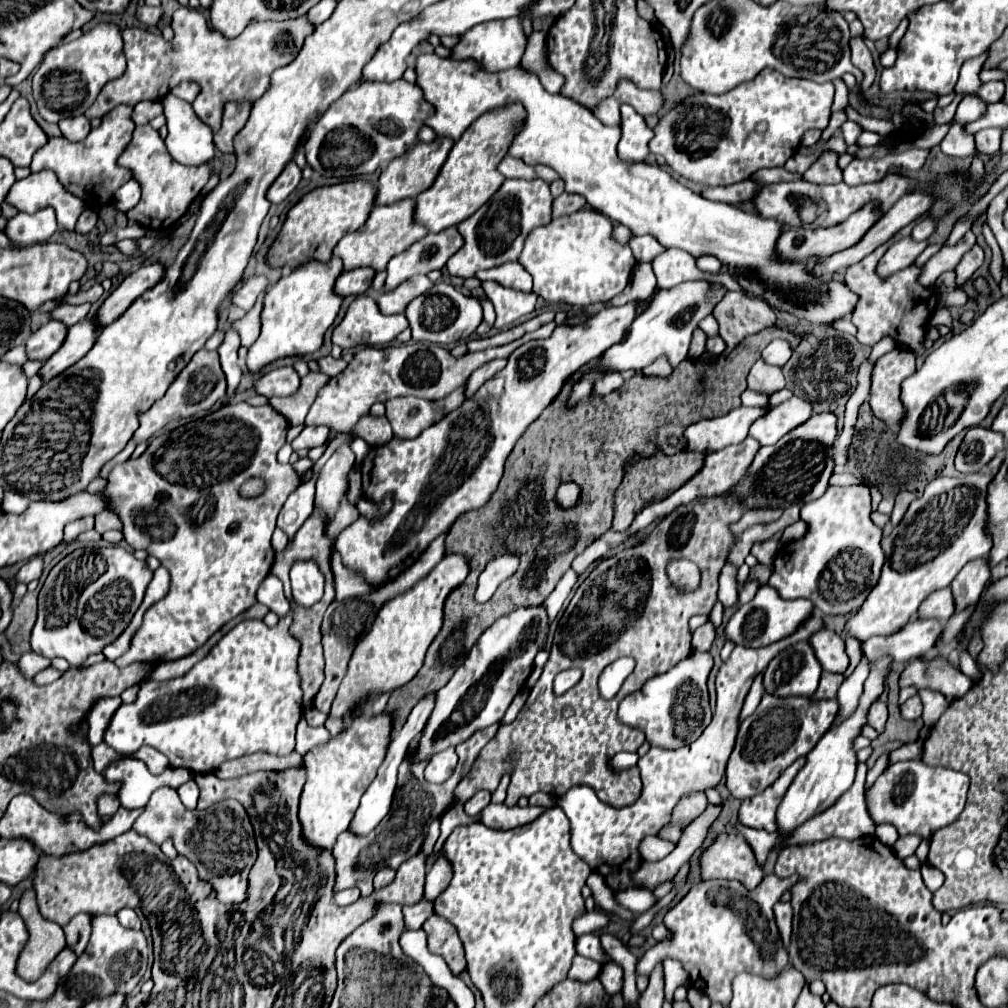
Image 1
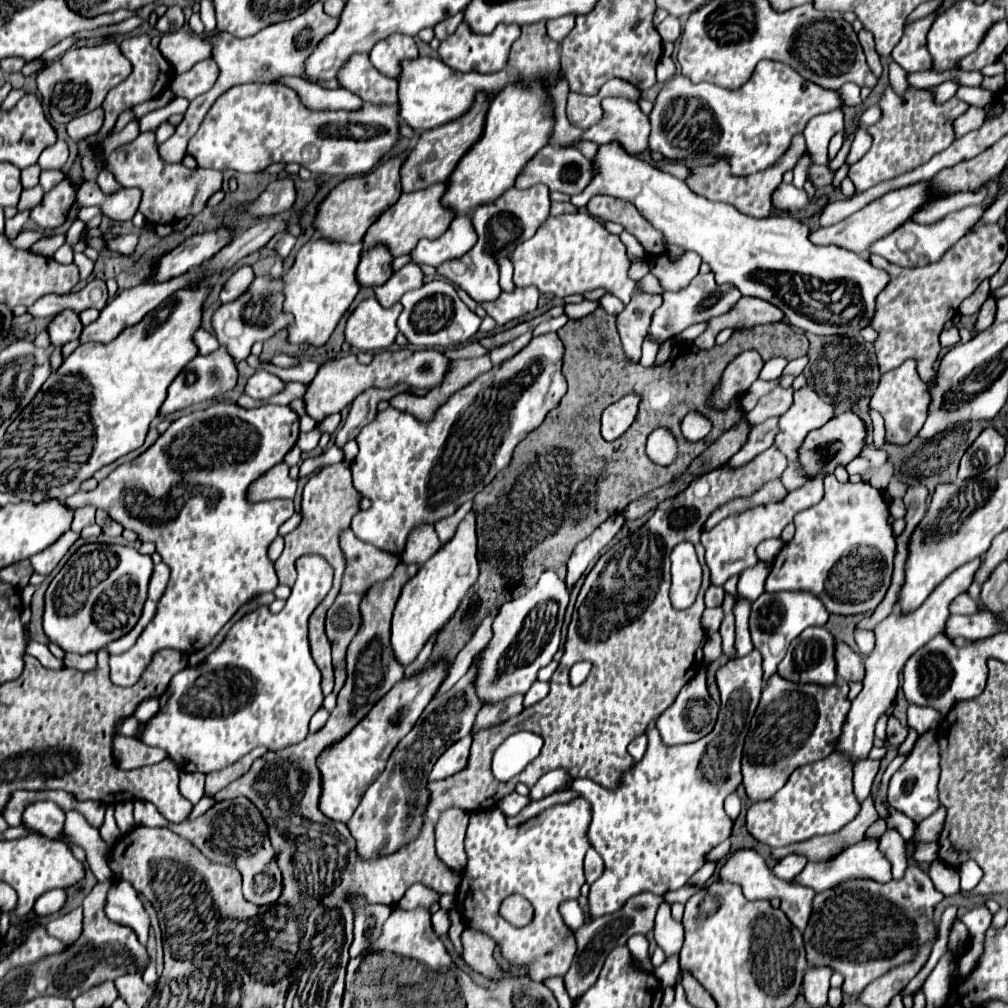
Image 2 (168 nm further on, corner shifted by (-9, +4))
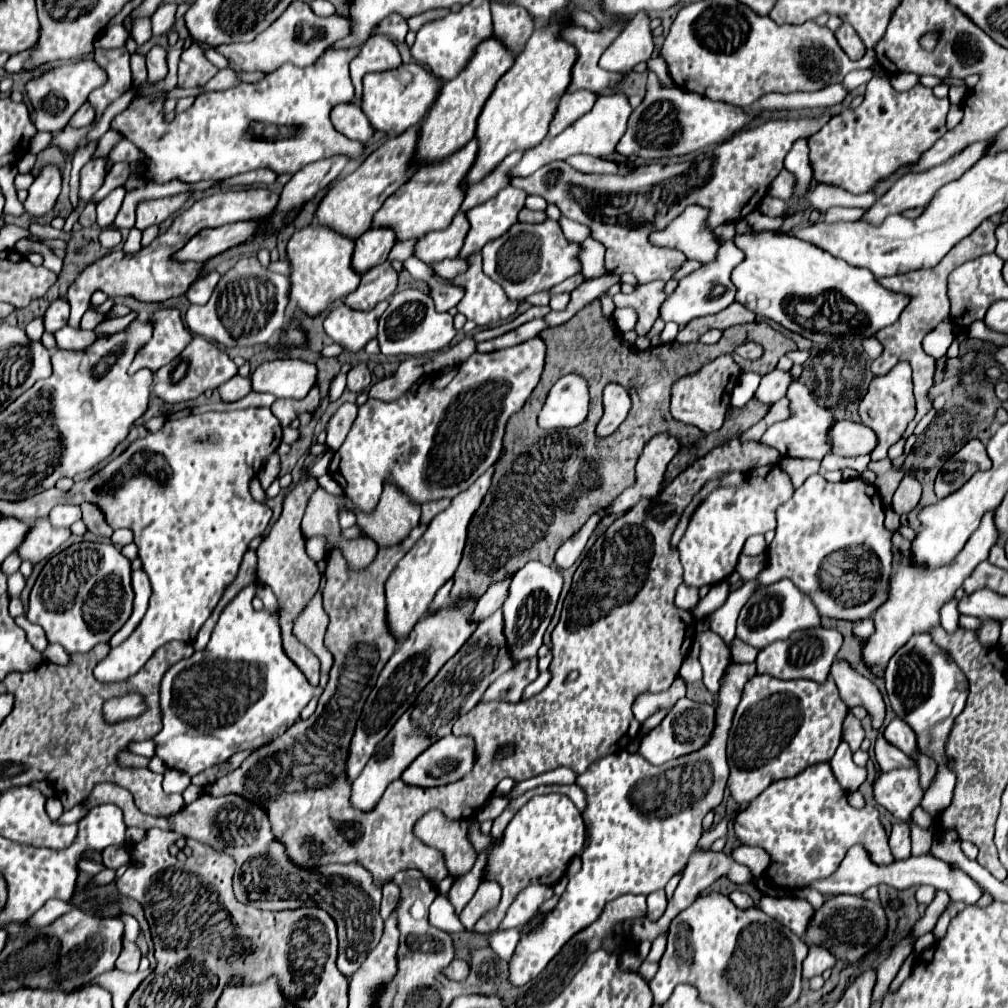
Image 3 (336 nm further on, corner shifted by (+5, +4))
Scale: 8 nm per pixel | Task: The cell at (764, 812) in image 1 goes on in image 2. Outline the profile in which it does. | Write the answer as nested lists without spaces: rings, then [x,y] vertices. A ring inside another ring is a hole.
[[[841,751],[831,753],[823,763],[799,767],[785,783],[783,791],[767,803],[753,803],[747,811],[747,831],[765,845],[789,845],[815,835],[831,835],[841,831],[859,813],[859,803],[851,787],[851,759]]]

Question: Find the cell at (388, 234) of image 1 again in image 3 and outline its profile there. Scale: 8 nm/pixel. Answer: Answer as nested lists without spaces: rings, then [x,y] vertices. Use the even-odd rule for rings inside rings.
[[[477,139],[469,141],[465,149],[457,151],[445,161],[431,163],[421,168],[383,203],[383,207],[373,215],[371,227],[389,227],[395,233],[395,241],[421,239],[429,231],[445,229],[461,207],[461,201],[465,197],[461,179],[473,165],[475,155],[477,155]]]

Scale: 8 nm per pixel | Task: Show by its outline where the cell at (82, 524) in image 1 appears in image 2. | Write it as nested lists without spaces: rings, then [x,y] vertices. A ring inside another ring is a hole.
[[[85,505],[85,507],[79,507],[73,511],[73,523],[71,523],[71,529],[75,533],[81,533],[83,527],[87,525],[93,525],[95,523],[95,507],[91,505]]]

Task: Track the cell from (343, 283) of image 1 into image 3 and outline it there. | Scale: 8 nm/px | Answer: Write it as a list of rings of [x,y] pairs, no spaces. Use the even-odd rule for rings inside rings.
[[[369,229],[355,241],[353,251],[353,269],[357,273],[365,273],[367,269],[375,267],[377,263],[383,263],[387,259],[387,253],[391,251],[395,243],[391,229]]]

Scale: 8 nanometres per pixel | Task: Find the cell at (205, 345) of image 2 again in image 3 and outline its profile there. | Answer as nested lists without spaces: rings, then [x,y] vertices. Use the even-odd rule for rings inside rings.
[[[163,309],[151,315],[155,321],[155,331],[151,341],[137,351],[129,373],[135,373],[143,367],[157,371],[159,367],[167,365],[175,359],[193,339],[193,335],[183,325],[177,309]]]

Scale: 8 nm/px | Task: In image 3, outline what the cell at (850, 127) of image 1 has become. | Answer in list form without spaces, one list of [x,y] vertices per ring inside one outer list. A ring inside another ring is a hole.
[[[767,194],[762,200],[761,203],[759,204],[758,210],[767,216],[779,216],[787,208],[787,203],[783,200],[780,200],[778,198],[774,198]]]

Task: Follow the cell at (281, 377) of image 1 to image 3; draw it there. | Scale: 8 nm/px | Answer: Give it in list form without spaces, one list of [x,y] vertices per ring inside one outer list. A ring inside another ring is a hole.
[[[235,375],[233,379],[229,379],[227,383],[223,383],[223,385],[219,387],[219,393],[221,393],[221,399],[223,399],[223,401],[243,399],[247,393],[251,393],[251,379],[249,379],[249,377]]]

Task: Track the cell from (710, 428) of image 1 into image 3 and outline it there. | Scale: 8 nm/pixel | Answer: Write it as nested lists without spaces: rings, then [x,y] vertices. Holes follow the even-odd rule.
[[[775,369],[773,373],[763,375],[761,385],[759,385],[759,389],[755,391],[753,399],[761,401],[761,403],[765,403],[765,405],[773,405],[773,403],[777,403],[777,399],[783,399],[783,397],[785,397],[787,387],[789,387],[791,381],[793,381],[793,377],[791,377],[787,371]]]

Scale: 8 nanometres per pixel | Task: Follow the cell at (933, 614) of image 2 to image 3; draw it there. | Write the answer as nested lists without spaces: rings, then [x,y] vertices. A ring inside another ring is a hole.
[[[987,513],[979,525],[979,529],[971,535],[969,543],[961,549],[957,559],[951,563],[927,571],[927,569],[913,569],[901,563],[901,567],[895,571],[891,579],[891,589],[889,589],[889,599],[875,611],[873,623],[875,623],[875,633],[863,643],[861,649],[861,659],[867,667],[879,665],[887,667],[889,659],[899,651],[915,633],[929,633],[933,627],[939,625],[939,611],[941,607],[955,597],[955,591],[963,585],[963,581],[973,573],[973,569],[987,559],[989,549],[997,543],[999,535],[997,529],[993,527],[993,513]]]

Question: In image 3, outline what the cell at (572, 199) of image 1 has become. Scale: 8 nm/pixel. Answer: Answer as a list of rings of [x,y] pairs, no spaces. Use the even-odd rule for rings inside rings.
[[[523,209],[519,213],[519,221],[527,221],[527,223],[541,223],[545,221],[545,211],[529,211],[529,209]]]

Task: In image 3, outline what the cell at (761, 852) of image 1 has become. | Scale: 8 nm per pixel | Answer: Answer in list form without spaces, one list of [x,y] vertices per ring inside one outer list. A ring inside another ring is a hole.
[[[841,741],[841,745],[837,747],[833,759],[831,759],[831,767],[833,773],[839,781],[839,785],[845,791],[857,791],[861,787],[861,783],[867,779],[867,769],[865,767],[857,767],[851,759],[851,749],[845,741]]]

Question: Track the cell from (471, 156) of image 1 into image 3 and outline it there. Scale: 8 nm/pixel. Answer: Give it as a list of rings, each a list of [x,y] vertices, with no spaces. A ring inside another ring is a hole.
[[[565,15],[551,17],[547,27],[541,27],[531,35],[525,49],[515,57],[513,67],[497,81],[477,121],[475,137],[479,151],[471,171],[465,175],[465,187],[485,179],[509,153],[529,149],[541,143],[547,135],[549,121],[553,119],[557,103],[571,81],[571,67],[577,59],[577,51],[571,45],[557,41],[557,33],[565,23]]]

